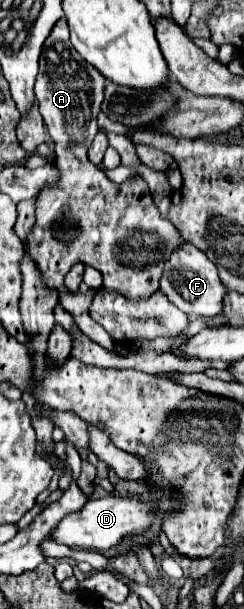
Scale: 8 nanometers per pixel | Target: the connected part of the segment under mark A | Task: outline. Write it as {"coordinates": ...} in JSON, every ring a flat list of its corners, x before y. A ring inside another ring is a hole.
{"coordinates":[[61,19,43,45,35,81,39,111,55,143,55,163,61,169,61,185,39,193,33,233,27,235,27,253,41,271,45,287,57,293,67,291,63,283,67,271,75,263,83,263,103,275,105,289,117,289,129,299,145,297,159,289,165,261,185,239,177,227,163,221,141,177,115,185,87,159,87,147,99,131,97,115,101,111,103,91,105,77,73,49,67,21],[131,235,141,235,141,251,123,249,123,241]]}

